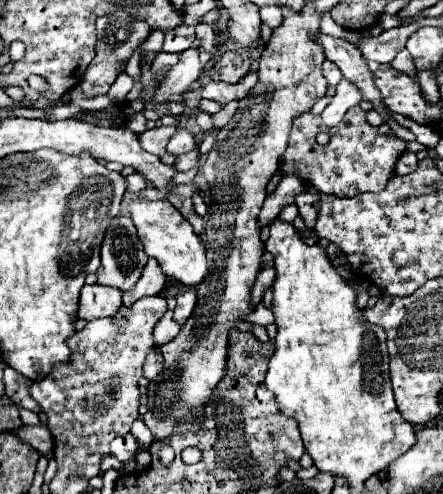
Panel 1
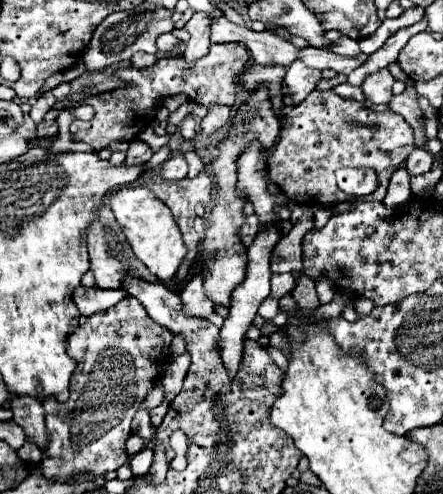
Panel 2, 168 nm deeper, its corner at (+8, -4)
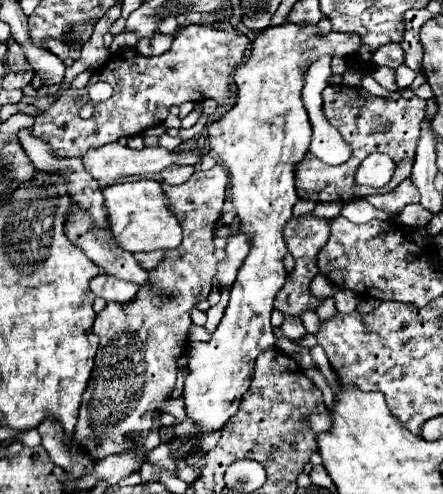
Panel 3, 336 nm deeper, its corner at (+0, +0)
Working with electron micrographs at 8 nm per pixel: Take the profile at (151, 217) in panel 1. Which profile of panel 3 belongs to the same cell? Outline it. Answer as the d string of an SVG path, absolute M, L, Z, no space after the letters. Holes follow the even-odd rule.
M138 179L138 181L124 181L114 183L104 189L106 209L110 217L112 237L118 245L130 253L136 251L170 251L180 247L182 243L182 227L168 207L168 197L156 179Z

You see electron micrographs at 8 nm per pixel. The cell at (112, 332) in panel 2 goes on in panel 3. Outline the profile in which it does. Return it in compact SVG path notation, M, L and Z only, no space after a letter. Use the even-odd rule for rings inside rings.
M216 163L208 171L196 171L188 181L182 185L166 185L162 183L164 193L168 195L170 209L176 213L182 229L184 229L184 241L176 253L164 253L164 259L156 269L150 271L150 285L140 287L136 297L128 303L108 303L98 315L92 325L92 333L100 337L96 363L92 369L92 377L88 381L88 387L82 395L80 405L80 417L74 429L74 443L82 447L86 453L92 453L94 461L124 453L134 449L140 441L148 437L152 431L152 417L158 407L162 407L168 401L168 395L172 393L176 385L176 373L178 373L178 359L184 355L188 329L192 325L190 321L190 309L208 297L212 289L212 279L216 273L216 259L212 255L214 251L214 229L216 221L222 217L224 197L226 197L226 185L228 185L228 173L226 169Z

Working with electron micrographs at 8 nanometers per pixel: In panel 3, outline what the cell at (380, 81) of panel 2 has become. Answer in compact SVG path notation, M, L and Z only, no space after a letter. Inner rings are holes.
M374 67L372 77L374 77L376 83L382 85L384 89L388 89L388 91L398 91L396 71L394 71L394 69L390 69L390 67Z

